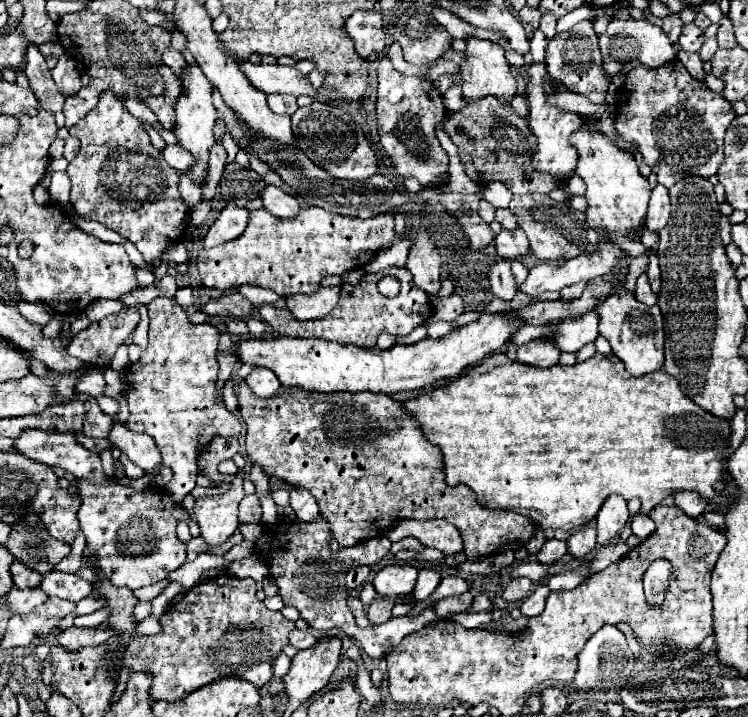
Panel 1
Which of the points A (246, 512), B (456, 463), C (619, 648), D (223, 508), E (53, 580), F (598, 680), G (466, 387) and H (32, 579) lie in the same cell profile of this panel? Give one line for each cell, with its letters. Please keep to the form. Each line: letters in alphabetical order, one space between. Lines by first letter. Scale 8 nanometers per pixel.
A
B G
C F
D
E
H

